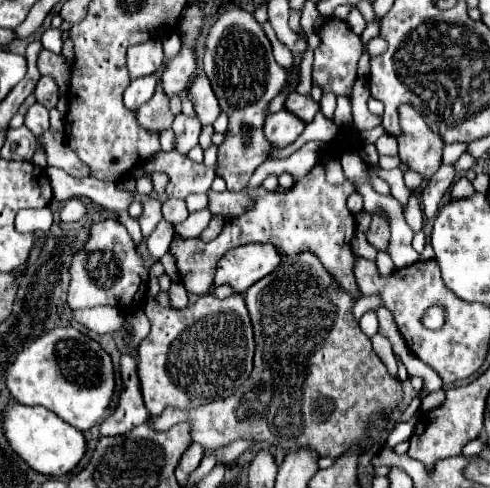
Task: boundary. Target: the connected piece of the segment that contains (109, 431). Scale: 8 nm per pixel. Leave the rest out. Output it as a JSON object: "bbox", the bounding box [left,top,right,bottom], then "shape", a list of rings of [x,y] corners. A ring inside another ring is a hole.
{"bbox":[99,353,149,437],"shape":[[[131,353],[121,355],[121,399],[117,409],[99,425],[101,435],[115,437],[125,435],[133,427],[145,423],[149,419],[149,411],[145,409],[143,395],[141,395],[141,383],[137,375],[137,359]]]}

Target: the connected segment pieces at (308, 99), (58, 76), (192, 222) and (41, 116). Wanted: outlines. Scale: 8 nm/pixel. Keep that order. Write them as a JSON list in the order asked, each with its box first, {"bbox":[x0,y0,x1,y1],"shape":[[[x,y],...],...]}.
[{"bbox":[285,91,319,123],"shape":[[[297,91],[287,97],[285,107],[291,107],[291,111],[295,111],[295,115],[299,115],[305,123],[311,123],[315,113],[319,111],[319,103],[313,101],[311,95],[301,95]]]},{"bbox":[37,49,69,91],"shape":[[[43,49],[43,51],[39,53],[37,65],[39,65],[41,75],[53,77],[55,83],[59,85],[59,89],[61,89],[61,91],[67,91],[67,85],[69,85],[69,69],[67,69],[67,65],[63,63],[63,57],[61,57],[61,55],[55,55],[55,53]]]},{"bbox":[175,209,211,239],"shape":[[[203,209],[203,211],[197,211],[197,213],[189,213],[189,217],[175,225],[175,237],[179,239],[193,239],[193,237],[199,237],[201,231],[209,225],[211,221],[211,213],[209,209]]]},{"bbox":[25,103,49,137],"shape":[[[41,103],[31,105],[25,115],[25,127],[39,137],[43,131],[49,129],[49,111]]]}]

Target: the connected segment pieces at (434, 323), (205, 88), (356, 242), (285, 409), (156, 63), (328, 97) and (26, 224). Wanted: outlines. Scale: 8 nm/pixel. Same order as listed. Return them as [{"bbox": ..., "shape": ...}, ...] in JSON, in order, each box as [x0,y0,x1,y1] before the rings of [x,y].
[{"bbox":[425,307,443,329],"shape":[[[431,307],[431,311],[427,311],[425,315],[425,327],[427,329],[439,329],[443,325],[443,309],[441,307]]]},{"bbox":[187,73,221,125],"shape":[[[205,73],[195,75],[195,79],[191,79],[191,85],[187,89],[187,97],[193,103],[195,113],[201,119],[203,125],[209,125],[219,117],[221,109],[219,109],[217,97],[215,97],[215,93],[211,89],[211,83],[209,83]]]},{"bbox":[351,231,377,260],"shape":[[[356,231],[351,241],[352,251],[356,256],[363,257],[368,260],[375,260],[377,250],[367,241],[366,235],[361,231]]]},{"bbox":[151,255,403,459],"shape":[[[299,255],[299,259],[283,259],[267,279],[261,279],[245,291],[247,311],[255,333],[255,367],[249,379],[223,401],[213,401],[195,411],[171,411],[167,409],[159,419],[151,419],[157,431],[173,427],[175,423],[193,421],[193,441],[213,451],[227,447],[237,439],[267,441],[285,451],[299,447],[315,447],[321,457],[337,459],[351,443],[363,441],[365,429],[377,413],[391,415],[403,394],[399,380],[387,373],[383,361],[375,355],[371,341],[359,329],[351,315],[353,299],[335,287],[331,275],[323,271],[323,265],[313,255]]]},{"bbox":[127,39,163,79],"shape":[[[159,39],[133,45],[127,51],[127,67],[131,79],[155,73],[161,67],[161,63],[163,63],[163,41]]]},{"bbox":[321,93,337,119],"shape":[[[323,93],[323,99],[321,99],[321,113],[323,113],[327,119],[333,119],[335,101],[337,101],[337,97],[335,97],[333,93]]]},{"bbox":[15,207,53,233],"shape":[[[49,207],[43,209],[23,209],[15,217],[15,227],[21,233],[31,233],[31,231],[43,231],[47,233],[53,221],[53,213]]]}]

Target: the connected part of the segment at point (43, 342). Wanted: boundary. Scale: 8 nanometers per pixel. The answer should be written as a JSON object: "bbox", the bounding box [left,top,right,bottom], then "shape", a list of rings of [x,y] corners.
{"bbox":[7,327,115,431],"shape":[[[57,327],[31,341],[7,371],[7,389],[21,405],[43,405],[79,431],[99,425],[115,393],[115,369],[109,353],[75,327]]]}

